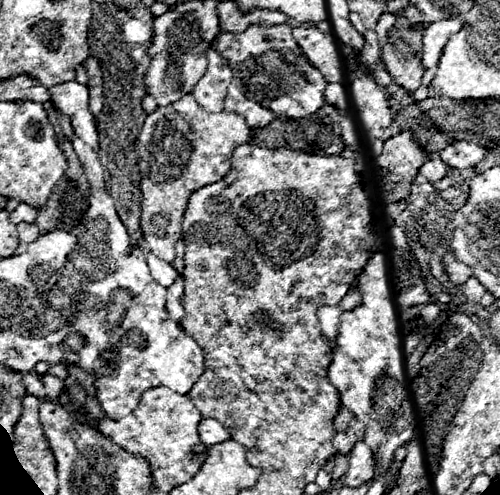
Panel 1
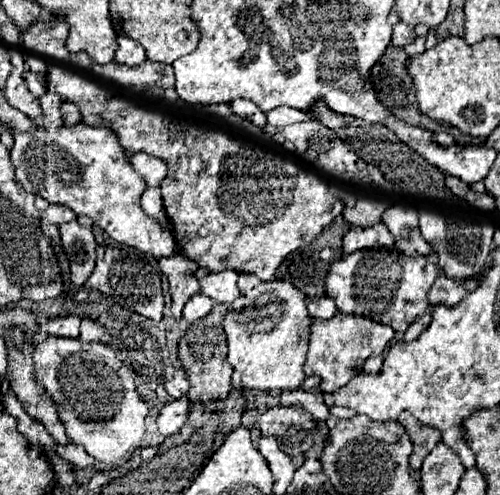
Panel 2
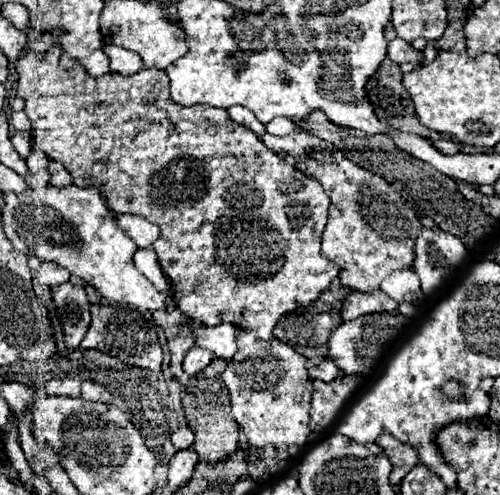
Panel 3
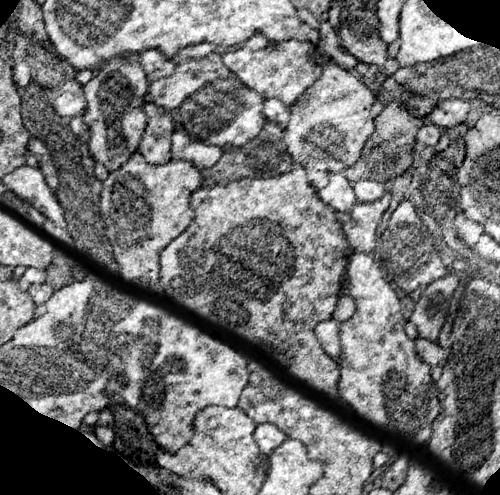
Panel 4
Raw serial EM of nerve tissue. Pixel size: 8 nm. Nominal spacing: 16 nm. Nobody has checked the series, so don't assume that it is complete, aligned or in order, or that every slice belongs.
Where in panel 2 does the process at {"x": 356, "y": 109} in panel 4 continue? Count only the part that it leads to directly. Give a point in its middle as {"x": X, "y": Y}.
{"x": 269, "y": 332}

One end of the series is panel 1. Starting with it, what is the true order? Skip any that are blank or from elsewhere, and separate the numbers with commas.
1, 4, 2, 3

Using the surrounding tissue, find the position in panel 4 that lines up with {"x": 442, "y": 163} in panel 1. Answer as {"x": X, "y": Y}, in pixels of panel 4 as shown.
{"x": 434, "y": 125}

